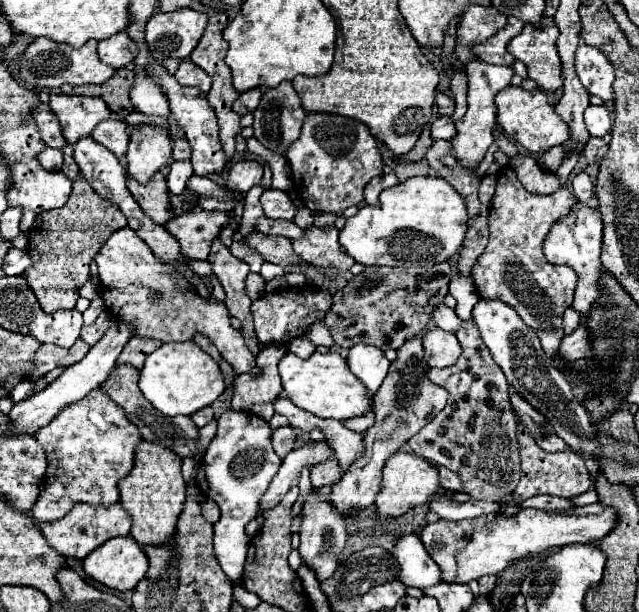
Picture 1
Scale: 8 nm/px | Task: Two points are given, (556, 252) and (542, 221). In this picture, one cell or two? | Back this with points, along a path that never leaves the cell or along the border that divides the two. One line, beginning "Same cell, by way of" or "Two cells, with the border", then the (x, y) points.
Two cells, with the border (576, 272), (567, 264), (561, 265), (548, 262), (543, 251), (546, 236), (550, 233), (552, 226), (569, 214)

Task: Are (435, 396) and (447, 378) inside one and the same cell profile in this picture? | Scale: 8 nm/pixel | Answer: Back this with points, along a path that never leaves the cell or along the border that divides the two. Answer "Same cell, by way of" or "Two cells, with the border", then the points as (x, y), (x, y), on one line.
Two cells, with the border (418, 432), (439, 411), (446, 407), (449, 396), (445, 388), (434, 384), (428, 378), (428, 370), (430, 368)

